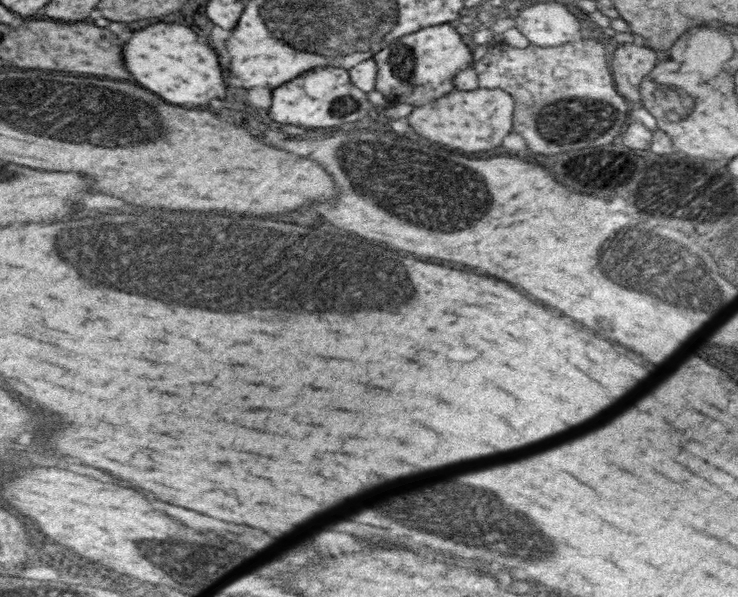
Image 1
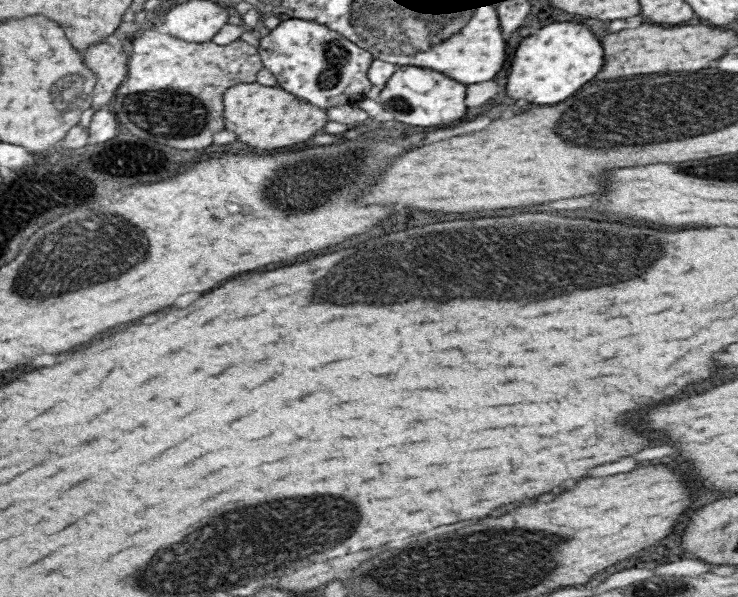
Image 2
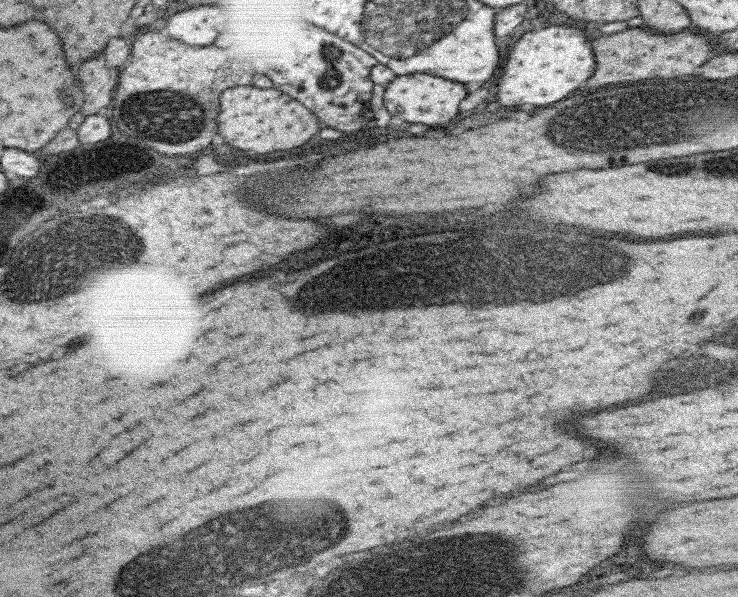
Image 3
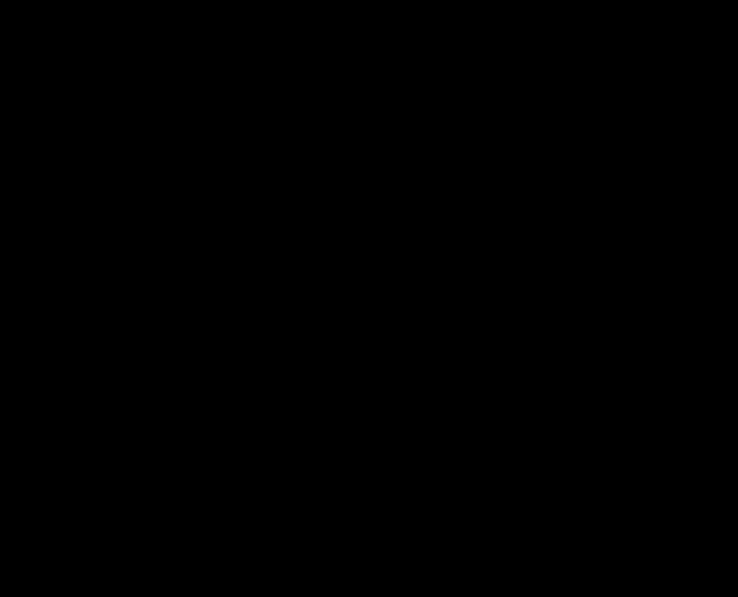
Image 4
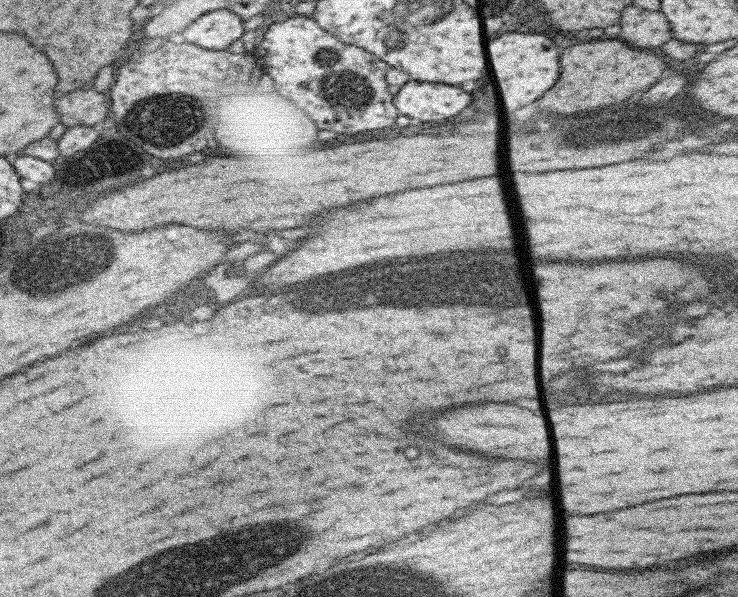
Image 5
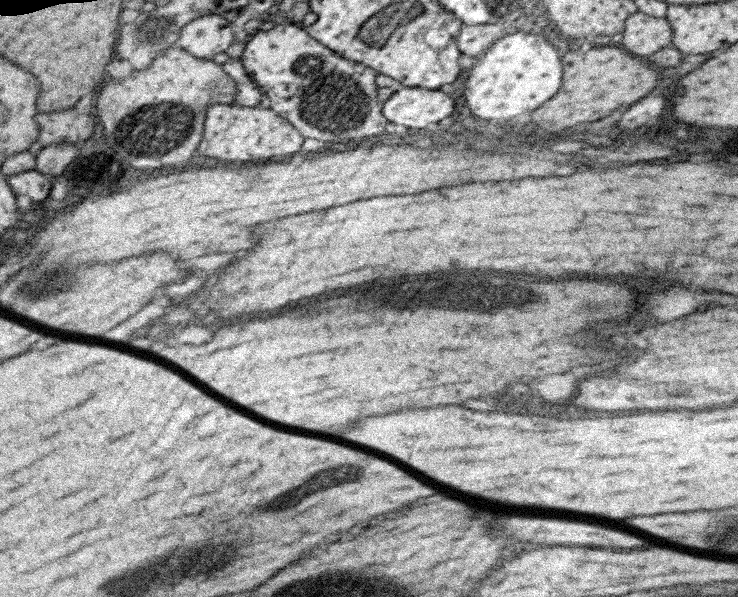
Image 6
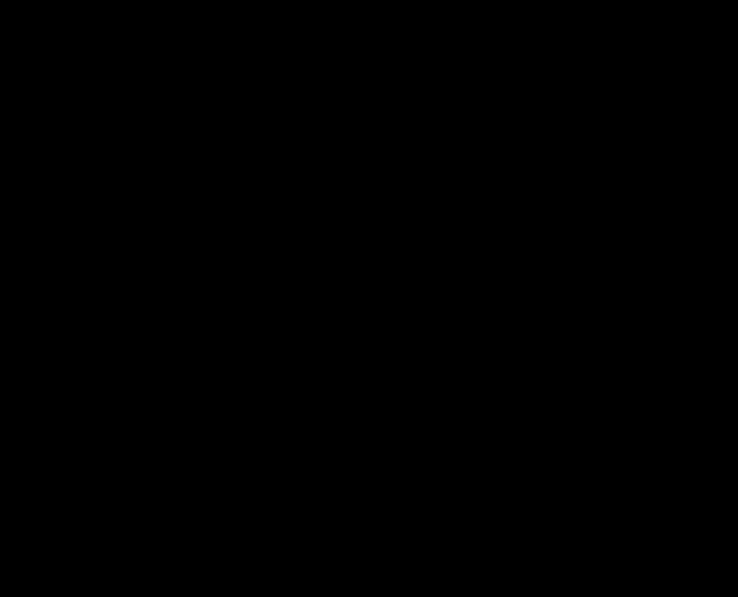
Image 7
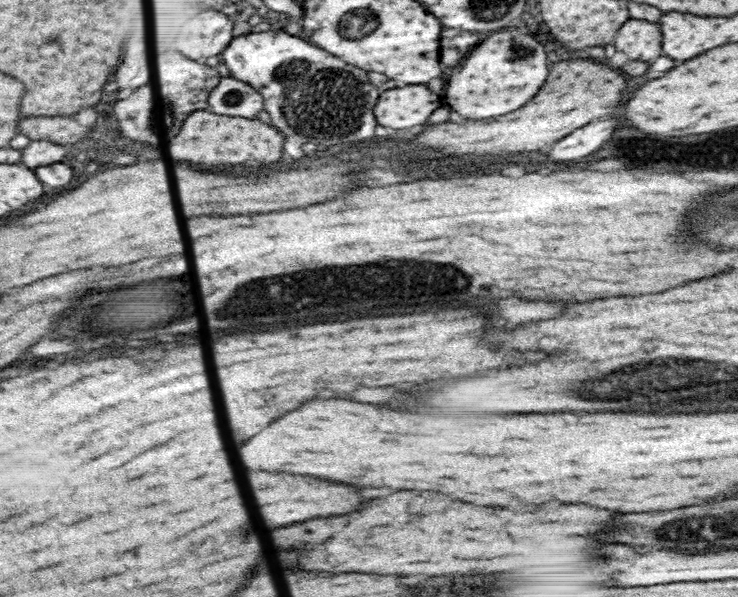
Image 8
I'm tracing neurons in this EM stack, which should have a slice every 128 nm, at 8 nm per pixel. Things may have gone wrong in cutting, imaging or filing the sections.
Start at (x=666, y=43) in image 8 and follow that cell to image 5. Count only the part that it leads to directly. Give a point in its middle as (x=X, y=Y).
(x=725, y=14)

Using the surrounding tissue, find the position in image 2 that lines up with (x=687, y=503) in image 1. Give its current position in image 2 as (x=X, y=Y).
(x=42, y=517)

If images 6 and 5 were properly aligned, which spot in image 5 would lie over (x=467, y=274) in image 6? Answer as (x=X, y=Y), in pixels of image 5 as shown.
(x=492, y=266)

